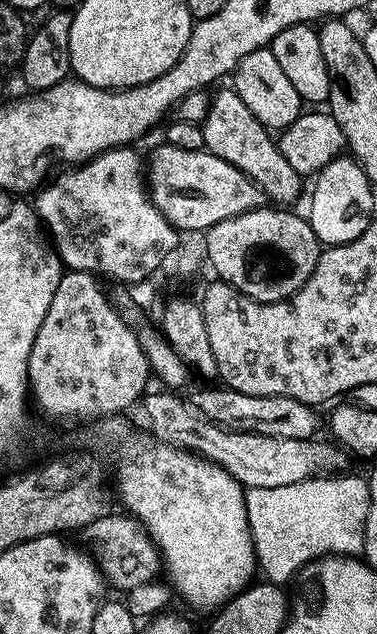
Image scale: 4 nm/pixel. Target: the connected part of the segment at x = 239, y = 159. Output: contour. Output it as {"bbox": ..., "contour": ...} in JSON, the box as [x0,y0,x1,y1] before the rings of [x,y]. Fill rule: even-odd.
{"bbox":[201,88,304,208],"contour":[[[234,88],[214,91],[211,108],[201,125],[205,148],[210,154],[221,156],[221,160],[233,164],[233,168],[241,168],[241,172],[253,179],[261,188],[264,197],[272,203],[283,208],[296,205],[294,202],[303,194],[304,175],[299,174],[297,168],[289,164],[289,160],[285,160],[272,131],[263,126],[261,120],[253,116],[253,112],[249,112],[245,100],[237,96]]]}

